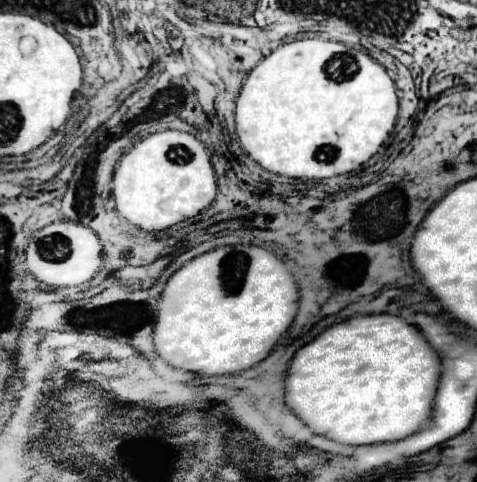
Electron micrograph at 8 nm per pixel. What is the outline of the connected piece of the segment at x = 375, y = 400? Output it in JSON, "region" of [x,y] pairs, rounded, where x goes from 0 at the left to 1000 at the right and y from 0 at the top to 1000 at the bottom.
{"region":[[[774,651],[698,672],[656,710],[635,718],[602,768],[602,842],[660,896],[732,925],[832,917],[883,892],[904,871],[908,826],[925,776],[925,743],[887,693],[841,656]]]}

